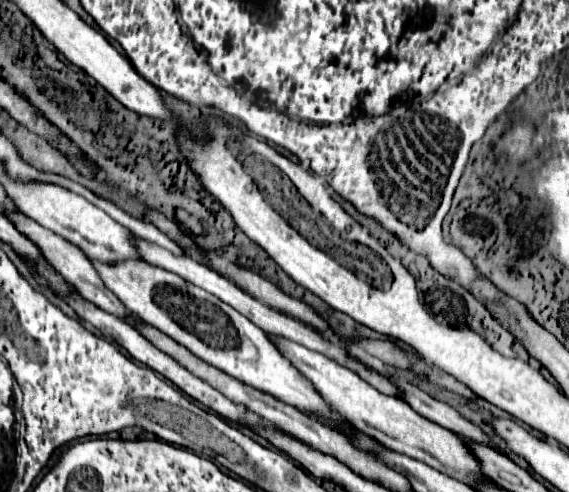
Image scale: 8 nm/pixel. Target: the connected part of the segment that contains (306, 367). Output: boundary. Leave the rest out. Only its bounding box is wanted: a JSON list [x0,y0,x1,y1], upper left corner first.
[272,336,480,476]

